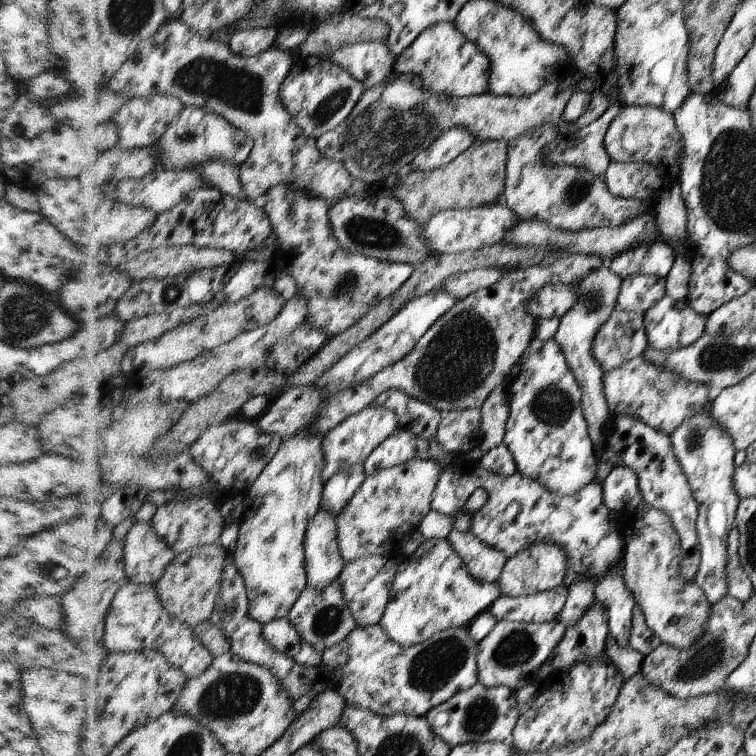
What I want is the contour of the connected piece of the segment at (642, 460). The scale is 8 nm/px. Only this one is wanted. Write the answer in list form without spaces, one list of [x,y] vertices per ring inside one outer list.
[[[620,414],[616,420],[610,422],[607,438],[608,446],[612,446],[614,451],[622,454],[622,464],[637,471],[644,502],[665,511],[673,519],[674,527],[681,536],[681,550],[684,558],[682,575],[685,576],[686,582],[692,582],[696,578],[701,561],[698,532],[696,532],[698,502],[694,500],[687,476],[673,453],[669,434],[646,426],[643,420],[638,420],[630,414]]]

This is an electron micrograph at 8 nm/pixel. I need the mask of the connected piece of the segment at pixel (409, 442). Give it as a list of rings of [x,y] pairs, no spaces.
[[[397,429],[364,461],[364,474],[380,473],[412,460],[412,458],[430,458],[428,441],[415,435],[411,430]]]

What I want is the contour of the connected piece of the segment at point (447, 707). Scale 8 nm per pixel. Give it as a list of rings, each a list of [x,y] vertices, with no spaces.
[[[478,682],[468,690],[454,694],[449,701],[430,710],[425,718],[434,734],[453,748],[456,745],[474,742],[502,742],[510,740],[517,726],[518,703],[515,690],[507,686],[486,687]]]

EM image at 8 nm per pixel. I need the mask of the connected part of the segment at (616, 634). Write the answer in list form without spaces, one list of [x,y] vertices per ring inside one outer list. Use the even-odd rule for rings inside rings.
[[[624,552],[623,560],[606,574],[594,587],[595,598],[605,606],[608,617],[608,632],[616,642],[627,650],[630,642],[632,612],[636,602],[628,586],[624,584]]]

